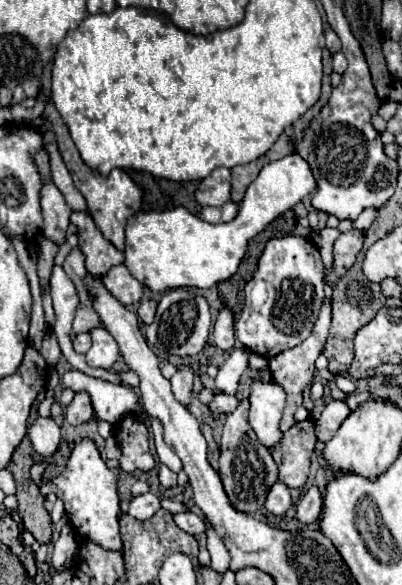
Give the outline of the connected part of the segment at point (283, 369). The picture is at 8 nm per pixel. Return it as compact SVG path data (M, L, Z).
M324 300L324 306L320 310L316 328L312 330L312 336L308 336L308 340L304 340L304 344L296 346L296 348L292 348L288 352L280 352L280 356L274 356L270 360L270 371L272 372L273 380L276 380L284 388L284 392L286 392L286 408L284 408L284 416L282 416L282 430L284 432L296 424L294 414L302 406L302 390L304 390L304 386L314 376L314 362L320 356L320 352L324 350L324 344L326 344L326 338L328 338L328 332L330 332L330 318L332 318L330 304Z

